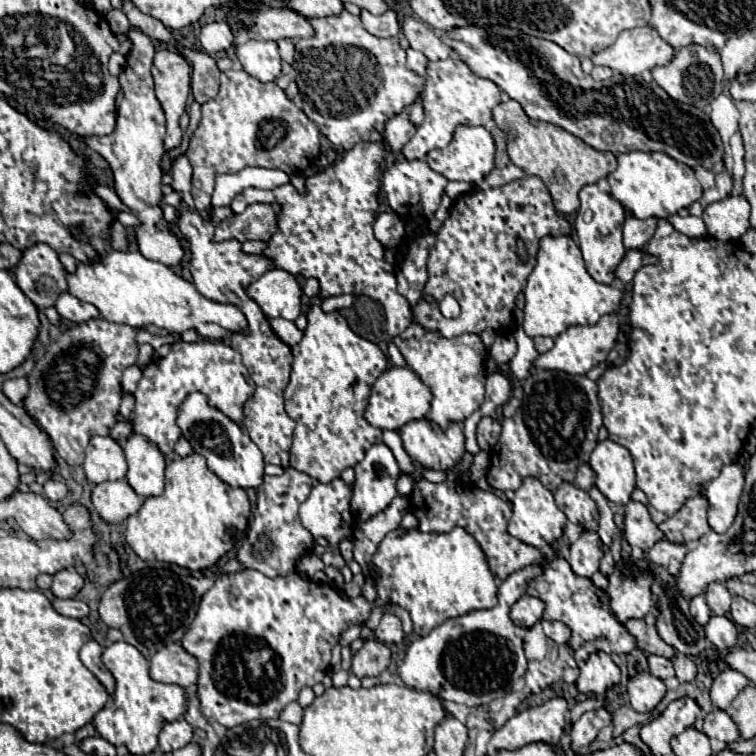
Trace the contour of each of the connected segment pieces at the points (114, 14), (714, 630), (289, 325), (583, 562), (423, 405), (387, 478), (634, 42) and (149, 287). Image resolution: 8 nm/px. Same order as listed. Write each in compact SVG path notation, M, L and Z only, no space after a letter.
M113 9L105 15L105 19L109 21L109 27L113 29L115 35L125 35L127 33L127 17L119 11L119 9Z
M711 615L709 623L705 625L707 639L719 649L719 651L729 651L737 643L737 627L735 623L725 617L725 615Z
M271 319L269 321L271 323L271 327L273 327L273 331L287 343L287 345L297 345L299 341L301 341L301 337L303 337L303 331L299 331L297 327L295 327L295 323L293 321L285 321L285 319Z
M583 531L575 543L569 547L569 565L573 573L581 577L591 577L599 571L599 561L603 557L601 539L595 531Z
M389 367L387 371L381 373L381 377L375 381L373 391L371 391L371 399L369 399L369 407L365 411L365 419L379 427L379 429L399 429L401 425L413 421L413 419L423 419L429 413L429 405L431 405L431 391L429 387L419 379L419 375L405 367Z
M373 445L365 459L355 465L355 483L351 507L361 521L381 513L397 495L395 481L399 465L387 445Z
M643 25L643 27L623 31L619 35L617 43L591 55L591 61L595 65L607 65L607 67L619 71L621 75L641 75L643 71L651 71L655 65L669 65L673 61L673 57L675 57L675 49L667 41L663 41L653 27Z
M109 249L95 261L79 263L75 273L67 273L67 291L91 305L95 305L111 323L123 323L131 327L157 325L169 333L183 333L187 329L197 329L205 339L225 339L233 329L245 327L245 317L233 305L217 305L197 293L195 285L175 275L169 267L141 257L139 251L117 251Z

